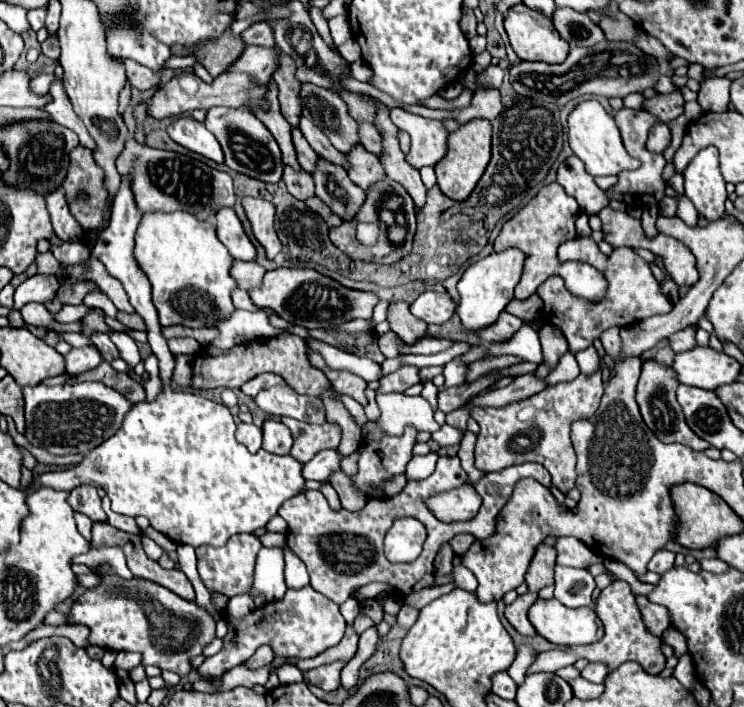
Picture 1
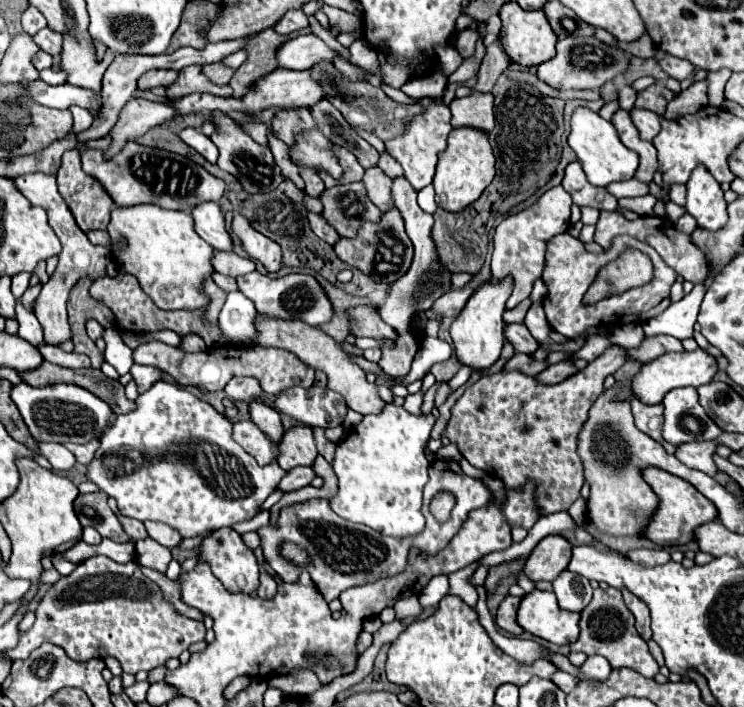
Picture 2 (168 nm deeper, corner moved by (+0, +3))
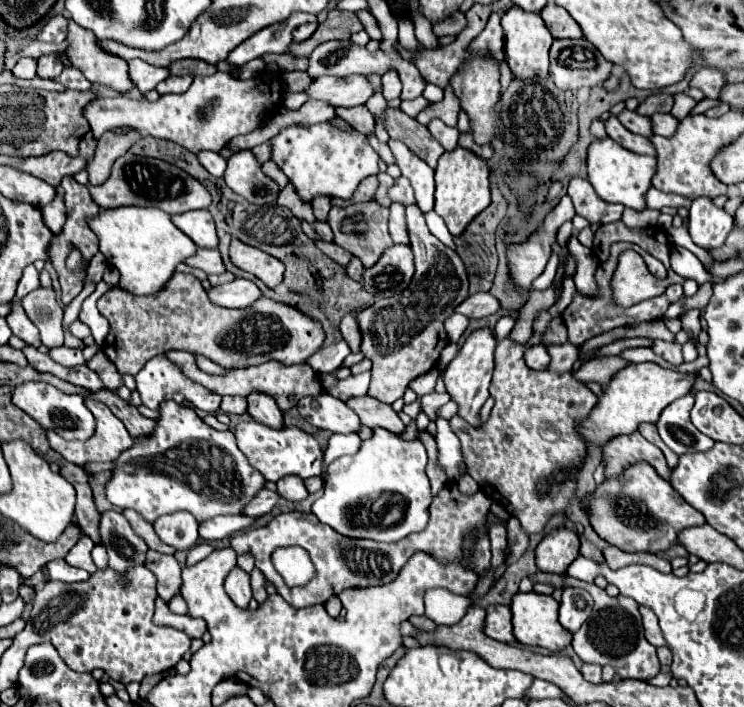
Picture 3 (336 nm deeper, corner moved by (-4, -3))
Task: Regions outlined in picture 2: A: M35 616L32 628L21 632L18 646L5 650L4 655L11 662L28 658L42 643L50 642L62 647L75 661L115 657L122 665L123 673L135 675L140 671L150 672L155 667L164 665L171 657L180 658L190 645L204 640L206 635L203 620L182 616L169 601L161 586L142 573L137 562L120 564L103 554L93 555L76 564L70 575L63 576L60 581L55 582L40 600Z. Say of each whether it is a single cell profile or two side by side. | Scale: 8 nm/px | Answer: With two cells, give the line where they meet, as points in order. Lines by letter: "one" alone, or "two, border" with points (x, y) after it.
A: one

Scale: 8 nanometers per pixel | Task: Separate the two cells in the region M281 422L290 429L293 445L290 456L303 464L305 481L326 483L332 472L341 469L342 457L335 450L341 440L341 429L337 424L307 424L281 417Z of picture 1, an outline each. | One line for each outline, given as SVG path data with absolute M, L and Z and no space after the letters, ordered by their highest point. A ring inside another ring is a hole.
M286 416L281 417L281 422L290 429L293 438L289 455L303 465L321 450L335 449L341 440L341 429L337 424L307 424Z
M335 449L321 450L303 465L302 476L305 477L305 481L315 481L326 483L329 481L330 474L332 472L341 469L342 457Z

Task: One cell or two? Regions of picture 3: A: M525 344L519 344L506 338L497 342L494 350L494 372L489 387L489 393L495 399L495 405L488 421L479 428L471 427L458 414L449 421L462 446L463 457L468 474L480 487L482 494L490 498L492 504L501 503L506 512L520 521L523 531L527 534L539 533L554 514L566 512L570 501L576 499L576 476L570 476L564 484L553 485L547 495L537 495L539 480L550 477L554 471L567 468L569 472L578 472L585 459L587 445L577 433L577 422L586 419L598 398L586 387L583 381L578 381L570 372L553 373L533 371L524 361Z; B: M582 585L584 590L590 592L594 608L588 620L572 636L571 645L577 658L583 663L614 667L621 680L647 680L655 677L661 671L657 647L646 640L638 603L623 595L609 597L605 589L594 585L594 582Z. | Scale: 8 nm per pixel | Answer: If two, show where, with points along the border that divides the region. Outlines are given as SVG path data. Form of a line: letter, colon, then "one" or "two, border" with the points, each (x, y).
A: one
B: one

